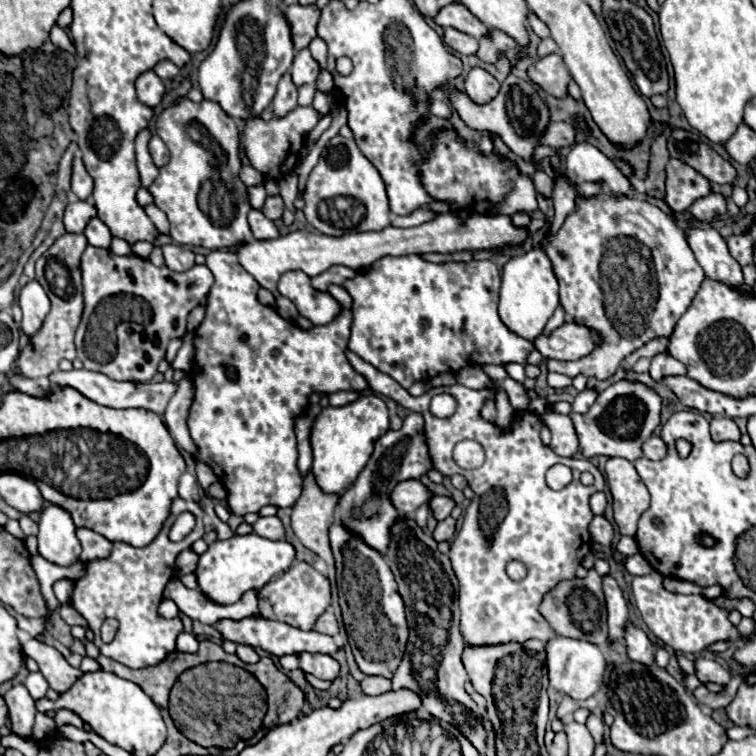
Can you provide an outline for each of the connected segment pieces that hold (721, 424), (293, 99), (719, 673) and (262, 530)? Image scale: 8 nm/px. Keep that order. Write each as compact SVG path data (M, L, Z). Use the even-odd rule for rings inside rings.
M713 416L713 420L709 422L709 432L711 432L711 438L713 438L715 442L739 440L739 438L741 438L739 428L737 428L737 424L735 424L731 418Z
M285 74L283 80L279 80L277 94L273 98L273 116L275 118L285 116L287 112L291 112L295 108L297 108L297 88L291 82L291 76Z
M699 658L699 660L695 660L695 670L697 670L697 678L701 682L715 682L715 684L725 686L731 680L731 674L717 660Z
M269 516L269 518L259 518L253 524L253 532L267 538L267 540L281 540L285 538L285 528L281 524L281 520L277 516Z

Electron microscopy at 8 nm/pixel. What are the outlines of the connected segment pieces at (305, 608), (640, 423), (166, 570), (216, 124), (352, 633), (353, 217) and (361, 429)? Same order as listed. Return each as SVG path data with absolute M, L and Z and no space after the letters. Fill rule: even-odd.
M297 562L287 572L269 580L257 592L257 596L259 596L261 616L271 620L281 620L301 630L313 630L315 620L325 612L325 608L331 602L331 588L329 588L329 580L323 574L319 574L313 566L305 562Z
M619 380L605 388L595 404L585 412L569 412L569 418L575 424L581 452L585 458L591 456L621 456L629 462L641 458L641 446L651 438L655 428L661 424L661 396L647 384L637 380Z
M175 498L171 506L171 514L159 532L159 536L143 548L135 548L123 542L113 544L113 552L105 560L93 560L87 564L87 572L83 578L75 582L75 590L71 596L71 606L83 614L89 622L89 628L95 632L95 644L103 652L129 668L145 668L159 664L167 654L175 650L175 638L183 632L183 624L179 618L163 620L157 616L157 608L161 604L161 594L165 584L173 578L175 558L181 550L189 548L195 540L203 536L203 508L193 500ZM181 512L191 512L195 516L195 528L181 542L169 540L169 530ZM105 618L115 618L119 622L117 634L111 642L101 640L101 624Z
M183 98L163 110L155 132L171 150L171 160L159 168L159 176L149 186L149 192L171 222L169 236L175 244L225 250L255 240L247 224L251 204L247 186L239 178L241 142L233 118L215 102L203 100L197 104Z
M335 522L329 530L331 548L337 566L337 584L347 602L347 612L343 612L343 622L349 638L353 638L359 652L353 652L355 662L363 674L391 678L399 660L403 658L403 648L407 646L407 620L405 606L395 588L395 578L385 562L385 558L369 548L363 540L345 530L339 522ZM377 590L381 590L381 598L377 600Z
M335 136L321 152L303 192L303 214L307 222L327 236L383 230L389 226L389 200L377 168L361 154L355 140Z
M361 394L351 404L339 408L333 406L323 408L315 418L309 436L313 450L311 472L319 488L323 488L323 492L339 494L347 486L351 486L373 452L373 440L377 440L387 430L389 430L389 412L385 402L377 394Z

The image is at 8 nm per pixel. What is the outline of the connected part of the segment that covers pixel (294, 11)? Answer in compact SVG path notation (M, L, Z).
M287 6L287 22L291 24L291 40L295 40L295 50L303 50L317 36L319 8L315 6Z

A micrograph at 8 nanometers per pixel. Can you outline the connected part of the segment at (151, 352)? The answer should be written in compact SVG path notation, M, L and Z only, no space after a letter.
M95 246L85 248L81 256L81 272L85 312L75 334L77 358L87 370L111 376L111 380L139 380L139 384L151 380L157 374L157 366L165 358L169 340L185 336L189 312L199 306L213 284L211 270L207 266L193 266L187 272L171 272L167 266L157 268L145 258L115 256L111 250Z

